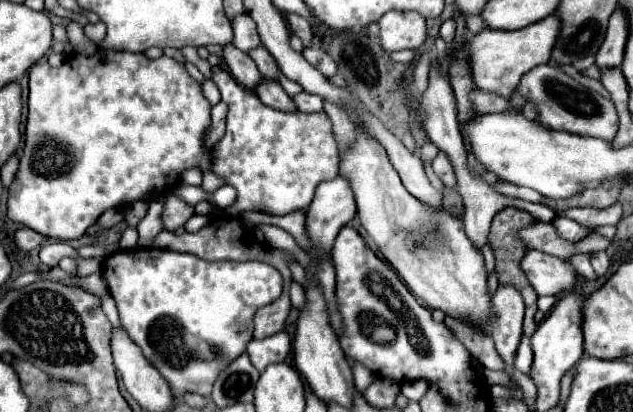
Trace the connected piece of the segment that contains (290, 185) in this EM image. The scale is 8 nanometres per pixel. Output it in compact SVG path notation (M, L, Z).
M219 64L219 72L211 72L209 74L209 80L213 80L221 92L221 100L227 104L227 132L225 136L213 146L211 150L211 172L215 172L217 176L221 176L225 180L225 184L233 186L237 190L237 200L225 208L225 210L219 210L217 214L223 214L223 216L239 216L243 212L267 212L267 214L287 214L287 212L295 212L295 210L303 210L311 204L313 196L315 196L315 188L321 184L321 182L327 182L327 180L333 180L337 174L339 174L339 150L337 150L337 142L333 138L333 128L331 128L331 120L327 118L325 112L315 112L315 114L307 114L307 112L281 112L281 110L275 110L275 108L267 108L251 90L243 88L241 84L237 84L233 80L233 76L221 68Z

